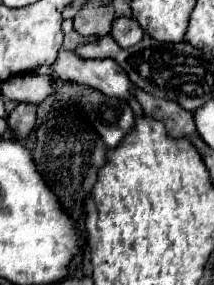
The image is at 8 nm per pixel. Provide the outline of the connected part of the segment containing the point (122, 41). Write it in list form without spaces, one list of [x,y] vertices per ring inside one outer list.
[[[119,16],[117,20],[113,20],[111,36],[117,40],[117,44],[121,48],[129,48],[129,46],[137,44],[143,38],[143,30],[141,30],[141,26],[137,24],[135,18]]]

